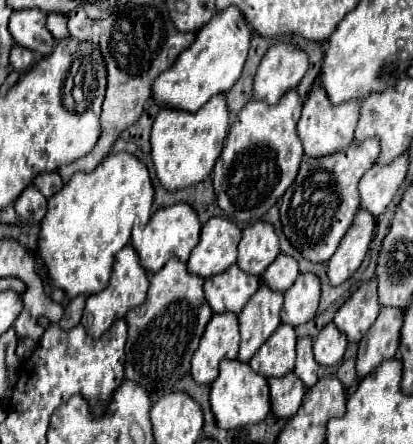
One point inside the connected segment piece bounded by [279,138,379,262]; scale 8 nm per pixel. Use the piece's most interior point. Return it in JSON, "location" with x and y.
{"location":[319,206]}

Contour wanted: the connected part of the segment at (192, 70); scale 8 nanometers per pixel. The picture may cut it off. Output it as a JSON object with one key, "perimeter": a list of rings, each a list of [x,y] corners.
{"perimeter":[[[229,6],[223,12],[217,12],[199,32],[195,42],[177,58],[177,62],[161,72],[153,80],[153,100],[161,108],[177,108],[187,112],[197,112],[209,98],[225,94],[241,76],[247,50],[251,40],[251,28],[245,22],[241,10]]]}

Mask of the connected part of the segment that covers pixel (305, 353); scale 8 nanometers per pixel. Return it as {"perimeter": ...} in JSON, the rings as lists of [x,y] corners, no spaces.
{"perimeter":[[[299,338],[297,340],[297,362],[295,362],[295,374],[301,378],[305,388],[311,388],[319,378],[317,378],[319,364],[313,358],[313,340],[311,338]]]}

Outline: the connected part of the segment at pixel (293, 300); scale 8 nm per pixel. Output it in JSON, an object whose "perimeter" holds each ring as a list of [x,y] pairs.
{"perimeter":[[[309,272],[299,274],[295,284],[285,292],[281,322],[291,324],[291,326],[299,326],[299,324],[309,322],[317,312],[319,294],[321,294],[319,278]]]}

